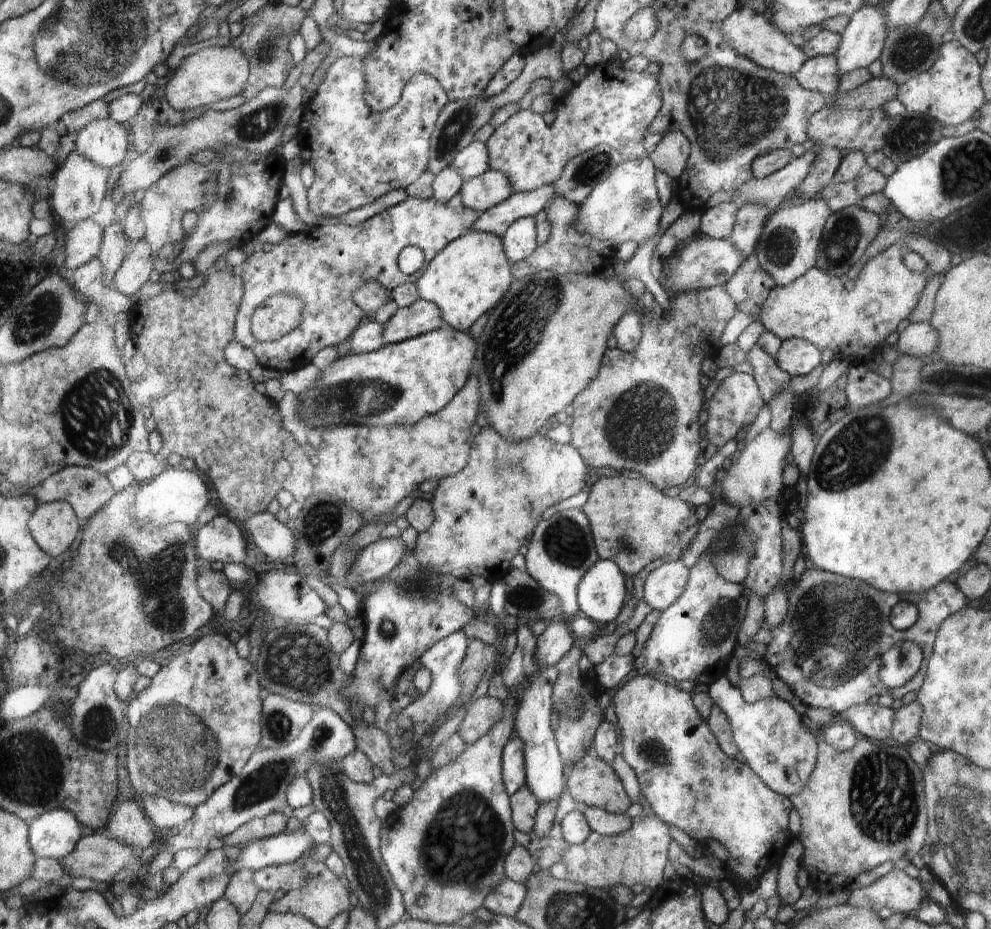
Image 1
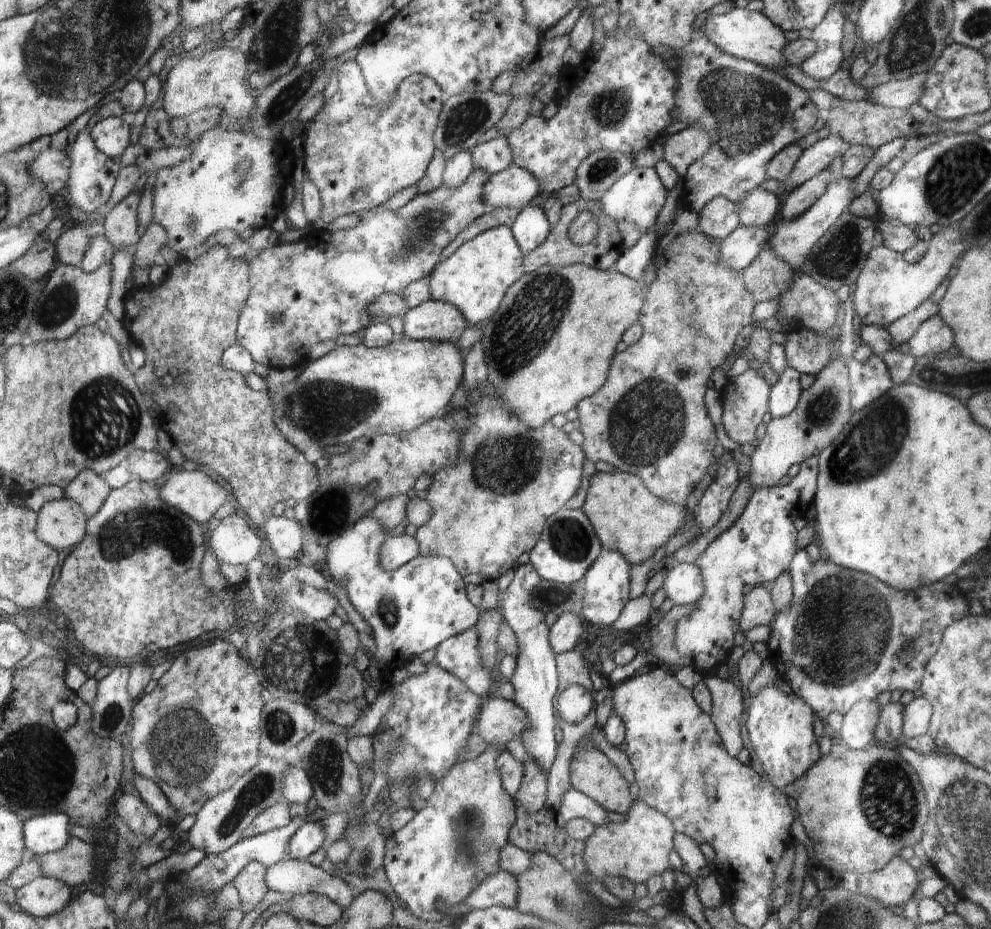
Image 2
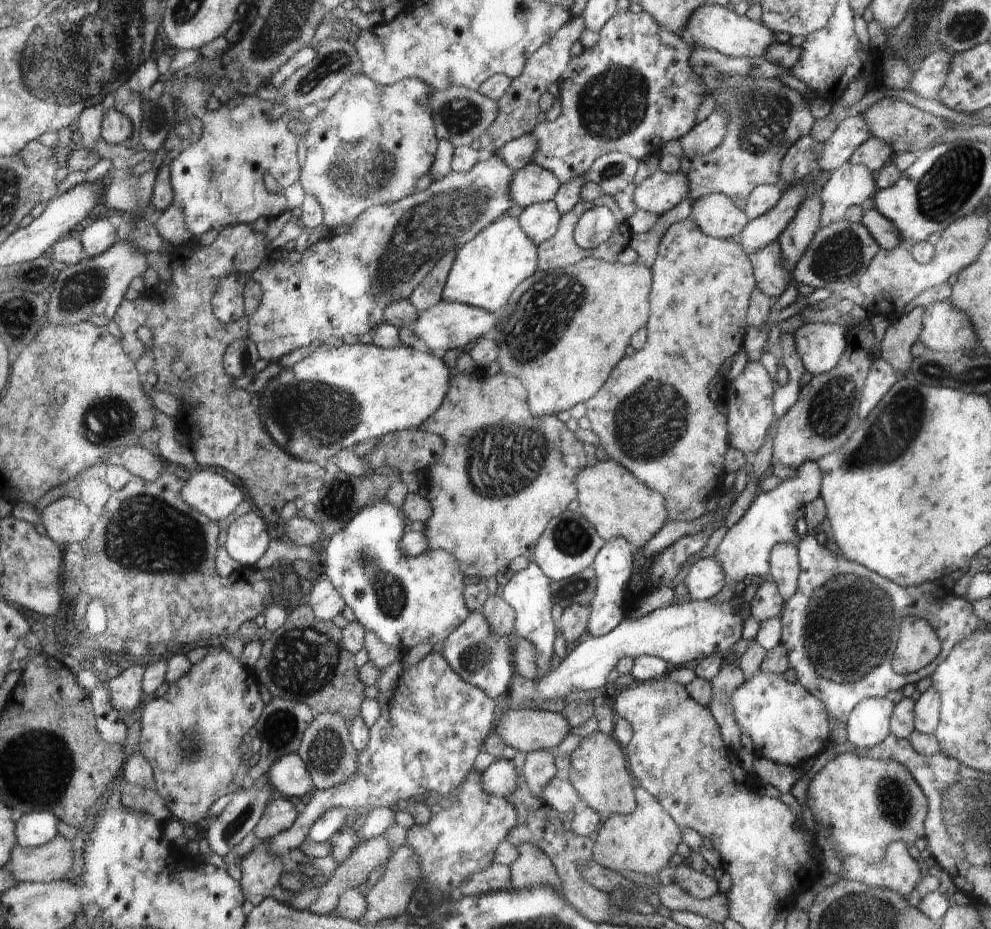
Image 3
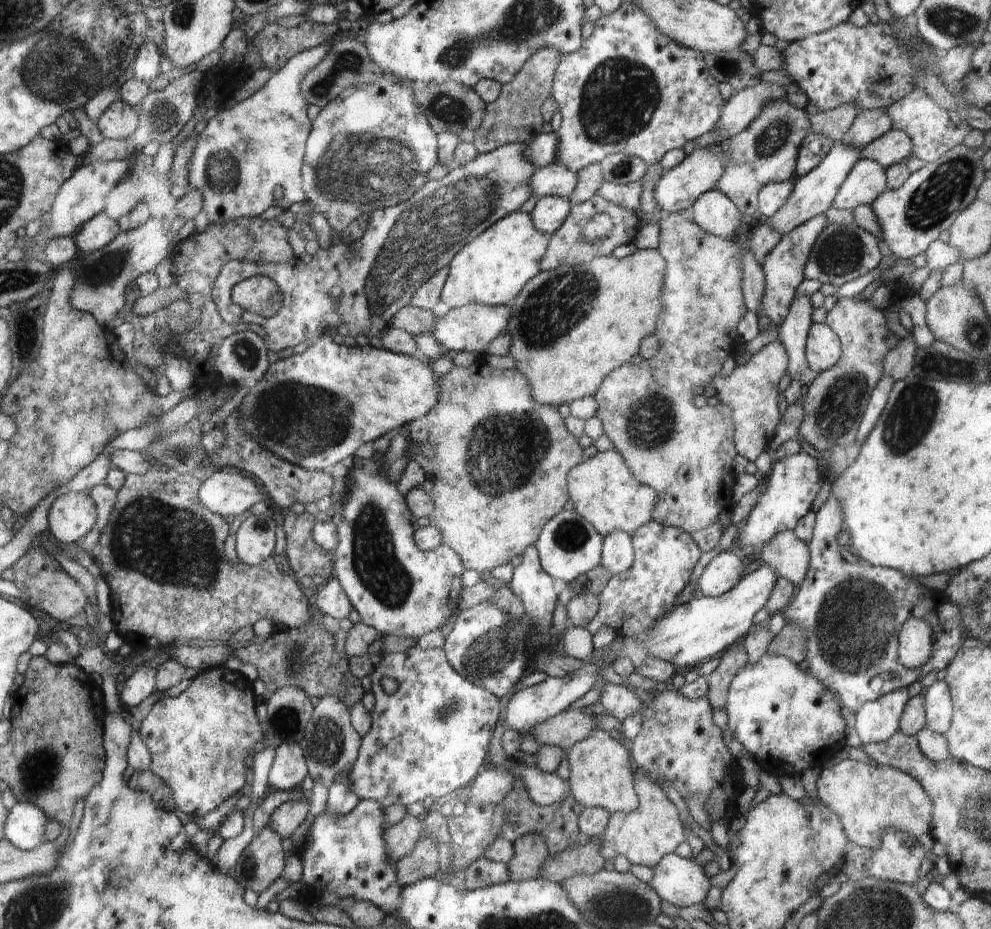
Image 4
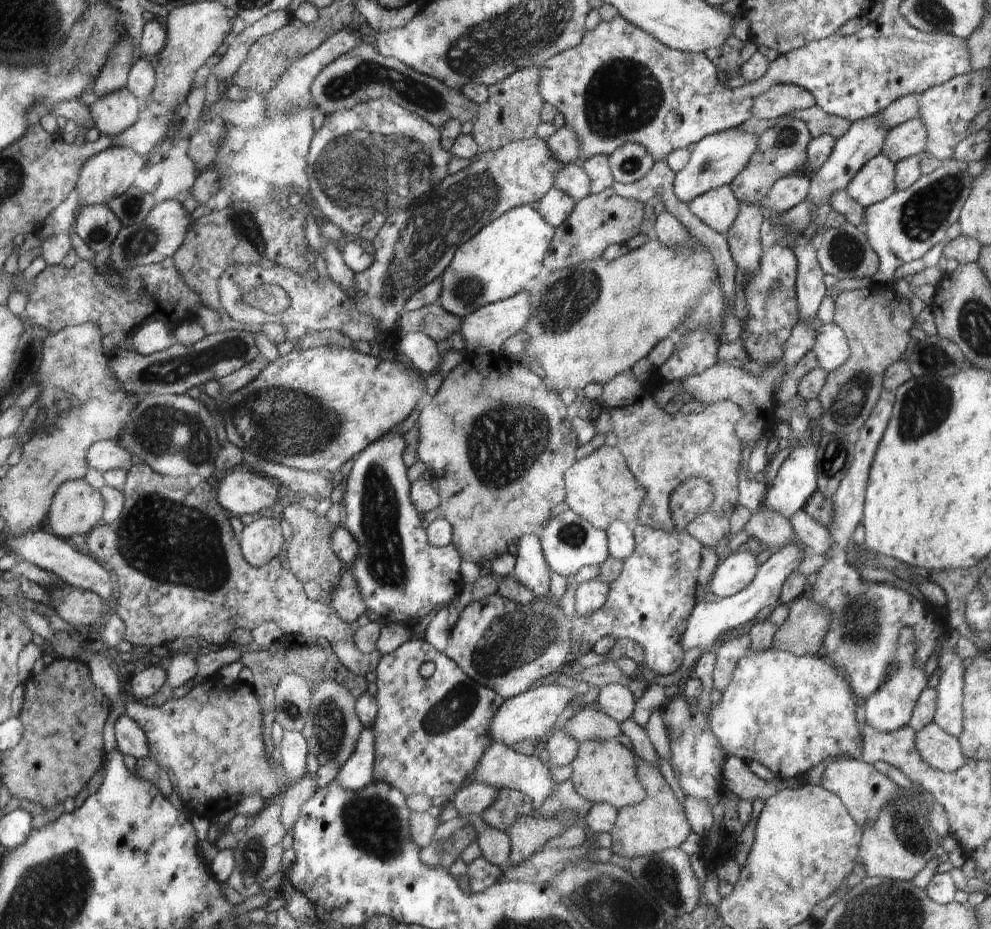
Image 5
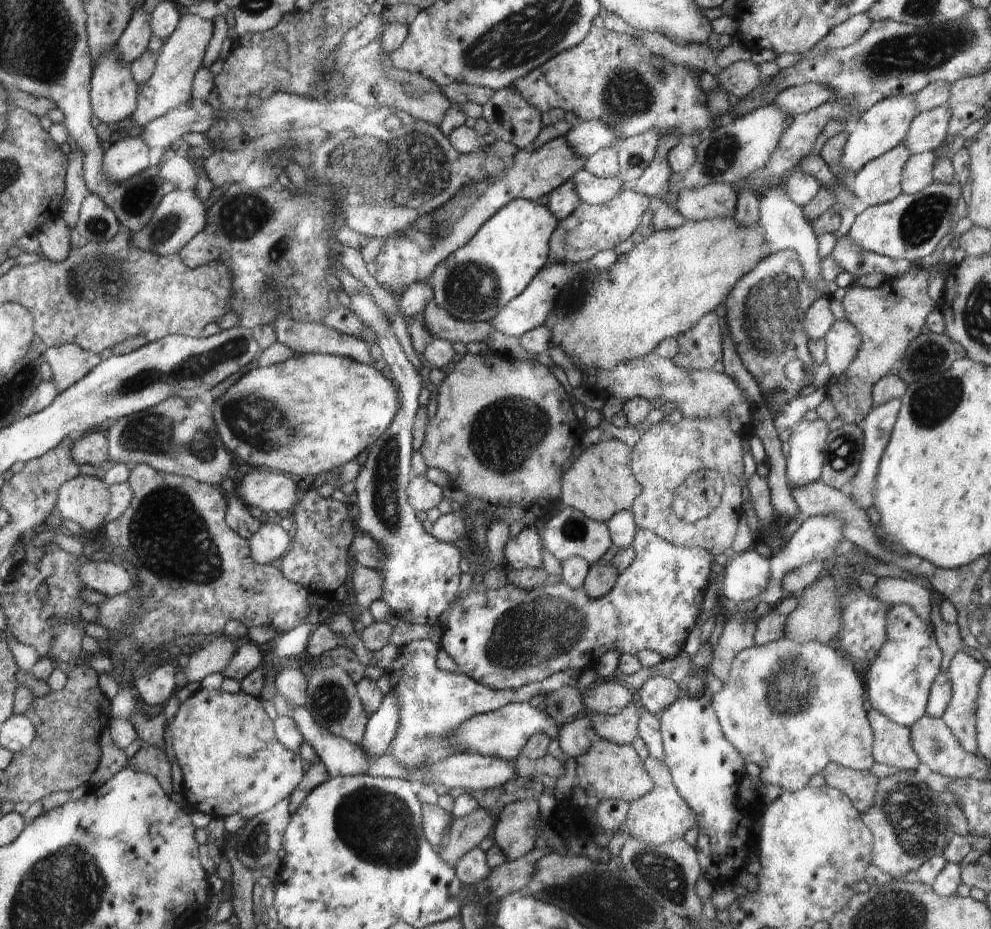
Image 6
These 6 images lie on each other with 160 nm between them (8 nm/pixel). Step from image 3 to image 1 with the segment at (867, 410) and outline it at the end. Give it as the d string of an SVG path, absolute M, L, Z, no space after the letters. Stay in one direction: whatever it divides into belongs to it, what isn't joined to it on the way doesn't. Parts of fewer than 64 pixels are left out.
M854 363L850 366L844 390L852 411L880 404L892 392L891 381L870 370L868 364Z

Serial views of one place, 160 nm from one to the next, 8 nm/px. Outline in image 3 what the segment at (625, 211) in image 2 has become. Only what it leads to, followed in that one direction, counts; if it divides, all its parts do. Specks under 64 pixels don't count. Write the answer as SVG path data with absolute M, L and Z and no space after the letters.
M684 164L682 170L672 174L666 174L658 170L653 175L650 175L644 182L641 182L637 187L635 186L632 192L637 208L656 213L657 215L663 215L668 210L672 210L674 206L678 206L684 198L688 198L688 192L691 192L687 172L688 168Z

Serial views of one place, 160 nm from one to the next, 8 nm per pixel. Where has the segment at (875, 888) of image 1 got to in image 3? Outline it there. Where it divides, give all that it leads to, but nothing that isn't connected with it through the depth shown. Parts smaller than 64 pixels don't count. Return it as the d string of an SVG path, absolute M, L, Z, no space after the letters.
M892 841L886 847L882 860L877 863L862 862L859 856L850 856L844 864L844 876L871 887L899 892L907 899L923 877L917 860L908 852L909 848L902 841Z

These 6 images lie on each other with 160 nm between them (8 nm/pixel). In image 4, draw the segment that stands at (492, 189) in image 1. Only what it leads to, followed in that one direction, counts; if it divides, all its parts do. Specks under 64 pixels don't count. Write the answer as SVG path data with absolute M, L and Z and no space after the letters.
M552 163L540 168L531 178L531 189L538 198L543 196L559 196L568 199L577 185L576 174L565 166Z

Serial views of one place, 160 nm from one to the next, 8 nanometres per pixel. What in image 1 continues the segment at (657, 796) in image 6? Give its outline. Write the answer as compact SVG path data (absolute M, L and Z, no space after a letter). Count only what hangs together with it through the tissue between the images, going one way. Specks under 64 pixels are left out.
M638 815L621 833L608 836L590 831L587 839L571 845L563 854L562 863L568 867L568 879L588 887L609 890L616 885L658 886L662 882L662 870L666 866L666 850L670 846L668 826L657 815Z

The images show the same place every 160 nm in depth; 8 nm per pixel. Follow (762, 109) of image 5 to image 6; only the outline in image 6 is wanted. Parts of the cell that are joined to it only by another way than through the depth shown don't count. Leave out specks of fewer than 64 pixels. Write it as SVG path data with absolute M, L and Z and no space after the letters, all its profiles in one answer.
M820 83L794 85L780 91L772 101L778 108L786 111L790 118L806 114L812 109L832 99L833 90Z

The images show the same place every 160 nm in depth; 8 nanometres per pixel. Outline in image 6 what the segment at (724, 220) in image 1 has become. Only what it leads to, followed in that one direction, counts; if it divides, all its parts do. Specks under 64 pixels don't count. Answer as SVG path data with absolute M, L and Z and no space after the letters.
M710 183L698 187L678 188L675 207L687 221L733 217L739 195L732 185Z

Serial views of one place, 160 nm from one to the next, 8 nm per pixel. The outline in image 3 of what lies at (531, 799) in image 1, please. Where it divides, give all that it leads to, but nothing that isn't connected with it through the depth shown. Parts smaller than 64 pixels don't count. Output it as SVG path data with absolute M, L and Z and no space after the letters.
M547 750L529 752L520 772L524 775L529 791L539 798L543 788L556 777L555 757Z

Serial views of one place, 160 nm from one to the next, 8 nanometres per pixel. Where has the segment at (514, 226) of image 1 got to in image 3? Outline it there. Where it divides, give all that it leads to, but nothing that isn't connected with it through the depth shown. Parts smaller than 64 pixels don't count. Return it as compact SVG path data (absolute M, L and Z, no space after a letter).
M553 200L532 203L518 217L523 231L536 243L548 240L558 228L560 211Z

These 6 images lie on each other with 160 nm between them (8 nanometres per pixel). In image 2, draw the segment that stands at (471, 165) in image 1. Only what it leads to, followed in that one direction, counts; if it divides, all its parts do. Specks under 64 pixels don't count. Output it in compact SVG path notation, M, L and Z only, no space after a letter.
M504 136L488 142L480 141L471 151L471 155L476 169L488 171L492 175L514 164L514 150Z

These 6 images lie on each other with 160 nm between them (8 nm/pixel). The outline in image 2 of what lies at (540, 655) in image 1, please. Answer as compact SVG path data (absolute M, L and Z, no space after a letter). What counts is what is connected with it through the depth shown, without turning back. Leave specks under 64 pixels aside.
M562 613L550 628L550 641L556 656L560 653L572 651L580 642L586 624L582 616L574 613Z

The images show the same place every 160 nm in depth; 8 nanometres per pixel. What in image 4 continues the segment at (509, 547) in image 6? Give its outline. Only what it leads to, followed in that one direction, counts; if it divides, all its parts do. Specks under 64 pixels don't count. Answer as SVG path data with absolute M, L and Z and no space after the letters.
M536 544L526 548L509 586L522 599L526 614L542 628L552 625L558 603L553 582L541 564Z

